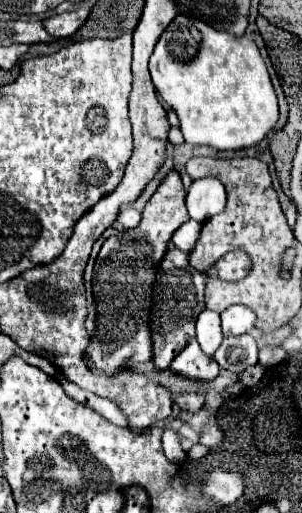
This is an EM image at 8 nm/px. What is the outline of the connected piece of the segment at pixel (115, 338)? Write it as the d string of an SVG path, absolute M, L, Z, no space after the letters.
M173 169L165 175L153 197L147 201L141 223L135 229L127 229L117 237L109 237L95 261L93 295L97 303L97 335L91 337L91 353L87 353L87 365L97 373L115 373L115 369L133 367L151 359L151 297L153 281L159 271L159 263L169 249L173 233L189 221L185 207L185 189L179 173Z

